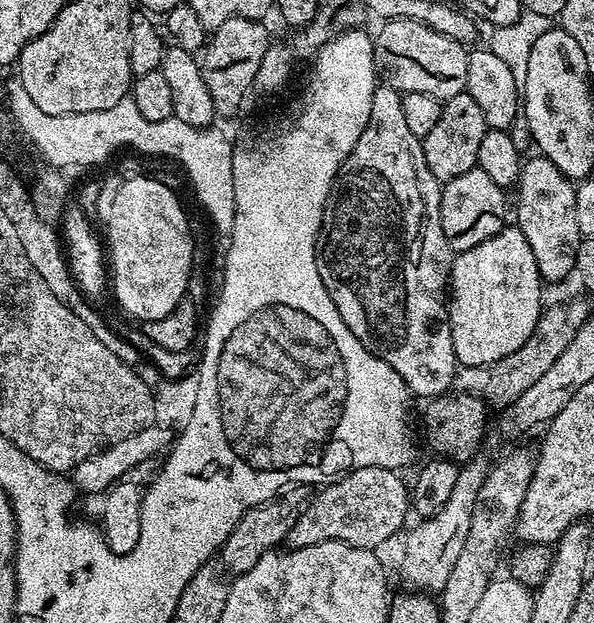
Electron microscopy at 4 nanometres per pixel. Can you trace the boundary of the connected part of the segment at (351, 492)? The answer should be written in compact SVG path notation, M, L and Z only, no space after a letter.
M365 466L355 468L329 484L324 484L318 489L319 492L301 511L296 515L293 530L289 530L286 543L291 548L304 548L313 546L317 542L345 542L354 548L370 548L379 550L386 540L391 540L403 528L403 523L409 516L409 484L403 481L398 471L394 468L382 468L381 466Z

